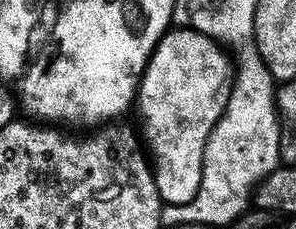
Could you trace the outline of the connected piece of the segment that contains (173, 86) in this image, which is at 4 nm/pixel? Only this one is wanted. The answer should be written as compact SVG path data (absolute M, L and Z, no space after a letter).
M179 26L174 30L164 32L159 39L159 45L151 53L151 59L143 70L137 93L137 109L139 108L139 116L143 119L141 140L145 145L151 170L155 174L160 201L164 205L184 204L197 194L201 186L205 142L227 108L233 79L232 63L216 41L210 40L205 34L194 32L189 26Z

